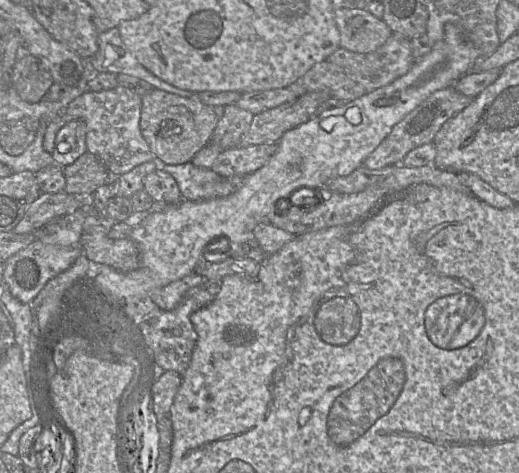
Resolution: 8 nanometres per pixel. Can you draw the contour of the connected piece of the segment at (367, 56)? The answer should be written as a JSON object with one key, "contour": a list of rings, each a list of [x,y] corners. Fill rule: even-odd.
{"contour":[[[392,32],[392,35],[381,46],[371,52],[360,53],[340,46],[291,85],[284,88],[243,93],[236,102],[236,106],[257,115],[315,91],[325,92],[328,96],[345,102],[352,101],[405,75],[411,69],[414,61],[410,40],[401,34]]]}

